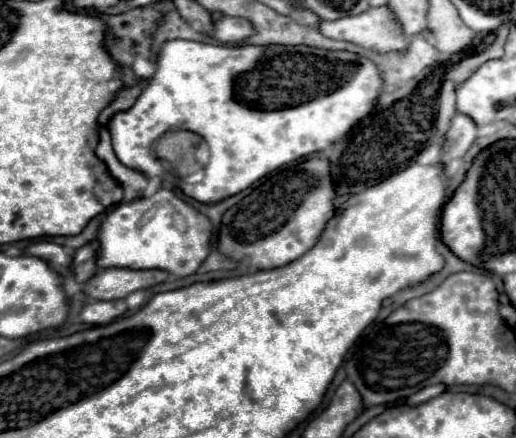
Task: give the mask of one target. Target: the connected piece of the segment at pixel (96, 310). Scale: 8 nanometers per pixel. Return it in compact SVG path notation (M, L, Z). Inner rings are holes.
M110 300L110 302L88 302L82 312L80 312L80 320L84 324L92 324L92 326L100 326L100 324L108 324L116 318L120 318L126 312L126 304L124 300Z

